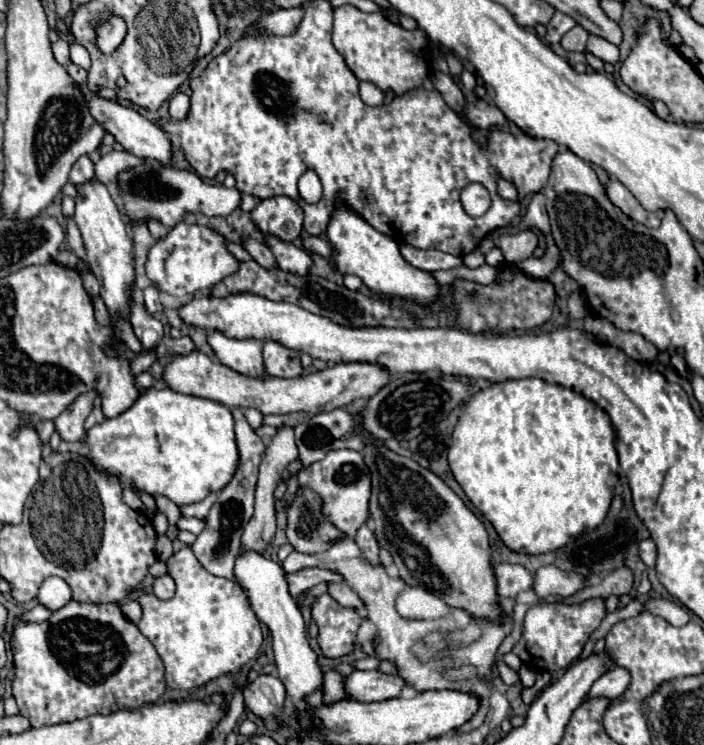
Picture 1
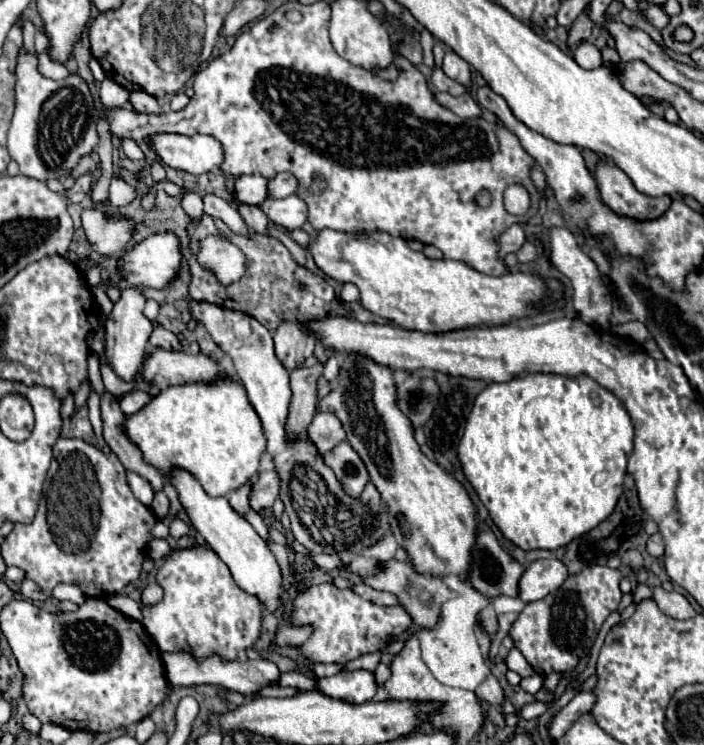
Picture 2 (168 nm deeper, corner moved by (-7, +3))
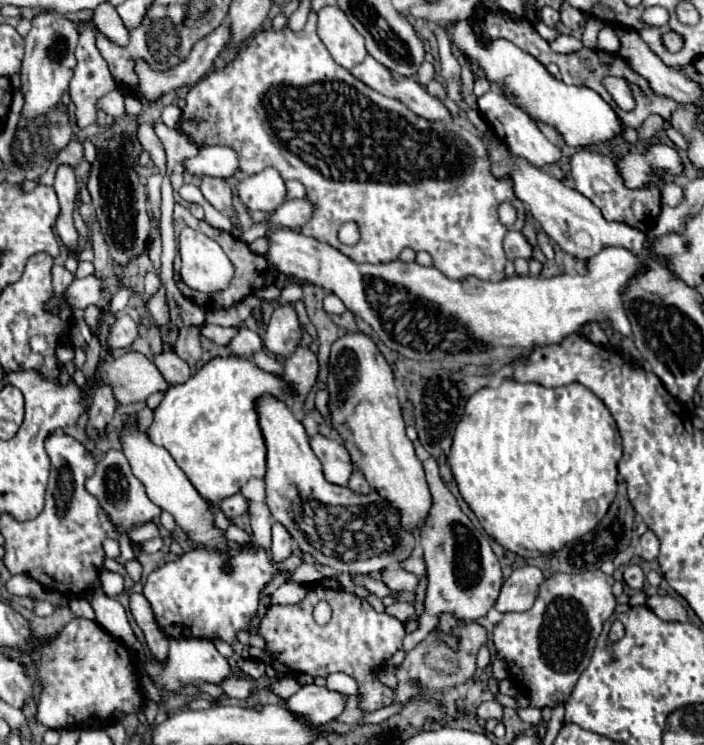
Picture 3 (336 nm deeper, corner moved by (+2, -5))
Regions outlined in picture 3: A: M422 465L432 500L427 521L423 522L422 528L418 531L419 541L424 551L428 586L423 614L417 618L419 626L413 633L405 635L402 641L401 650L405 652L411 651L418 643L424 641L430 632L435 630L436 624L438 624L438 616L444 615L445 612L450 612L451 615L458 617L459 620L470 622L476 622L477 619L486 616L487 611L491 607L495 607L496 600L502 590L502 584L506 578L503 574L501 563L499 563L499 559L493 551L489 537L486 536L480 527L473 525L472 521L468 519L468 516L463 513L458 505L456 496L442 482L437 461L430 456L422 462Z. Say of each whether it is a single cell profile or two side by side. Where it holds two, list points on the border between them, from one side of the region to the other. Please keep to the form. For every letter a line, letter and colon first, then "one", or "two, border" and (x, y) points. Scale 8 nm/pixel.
A: one

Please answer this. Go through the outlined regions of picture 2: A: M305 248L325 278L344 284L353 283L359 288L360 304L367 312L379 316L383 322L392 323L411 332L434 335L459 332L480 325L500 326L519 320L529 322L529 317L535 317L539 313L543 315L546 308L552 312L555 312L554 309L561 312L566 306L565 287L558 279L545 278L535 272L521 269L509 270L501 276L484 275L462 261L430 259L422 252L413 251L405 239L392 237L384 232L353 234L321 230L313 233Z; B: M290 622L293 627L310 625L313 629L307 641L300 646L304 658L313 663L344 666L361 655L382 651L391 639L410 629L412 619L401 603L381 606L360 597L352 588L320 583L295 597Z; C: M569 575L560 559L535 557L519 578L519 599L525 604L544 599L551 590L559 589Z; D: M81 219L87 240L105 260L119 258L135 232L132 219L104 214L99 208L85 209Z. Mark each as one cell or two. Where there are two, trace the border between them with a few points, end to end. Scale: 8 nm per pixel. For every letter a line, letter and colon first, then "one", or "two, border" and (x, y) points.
A: one
B: one
C: one
D: one

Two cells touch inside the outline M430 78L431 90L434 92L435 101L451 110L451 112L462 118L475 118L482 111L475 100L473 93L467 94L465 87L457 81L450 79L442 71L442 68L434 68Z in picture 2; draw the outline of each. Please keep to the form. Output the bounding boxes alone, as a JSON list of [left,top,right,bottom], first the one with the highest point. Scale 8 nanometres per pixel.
[[430,68,465,97],[434,92,482,118]]

